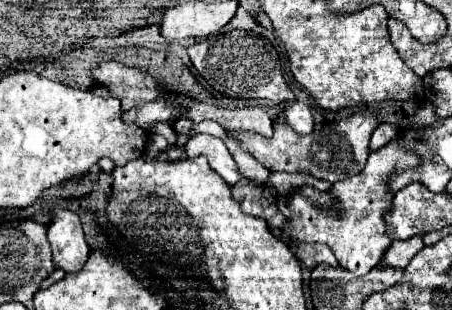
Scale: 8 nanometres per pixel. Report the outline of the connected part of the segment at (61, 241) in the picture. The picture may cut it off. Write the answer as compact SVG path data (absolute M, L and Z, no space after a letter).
M51 206L51 212L53 222L49 224L47 236L53 250L53 264L63 272L79 272L89 258L79 216L59 206Z

